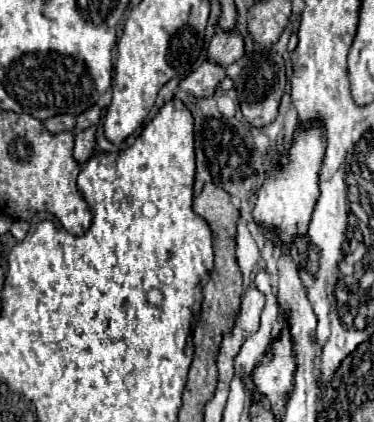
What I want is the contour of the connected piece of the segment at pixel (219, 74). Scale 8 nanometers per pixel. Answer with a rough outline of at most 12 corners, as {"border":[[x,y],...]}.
{"border":[[206,60],[180,82],[194,98],[214,96],[224,68]]}

